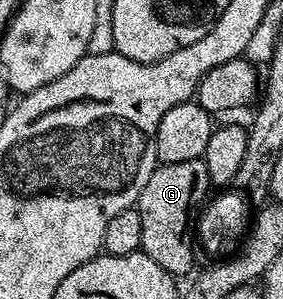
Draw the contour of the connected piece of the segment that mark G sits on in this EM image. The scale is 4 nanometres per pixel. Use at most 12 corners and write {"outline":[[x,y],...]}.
{"outline":[[203,159],[157,163],[138,201],[140,247],[193,271]]}

